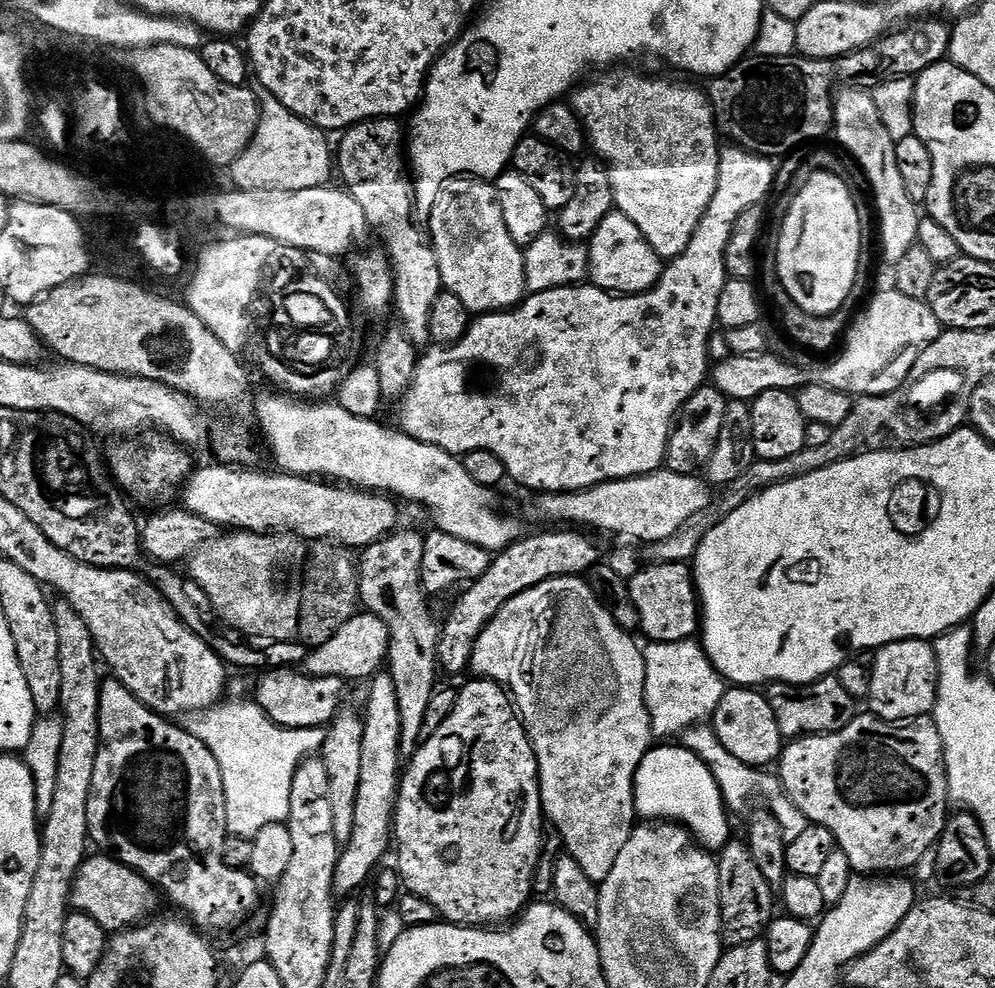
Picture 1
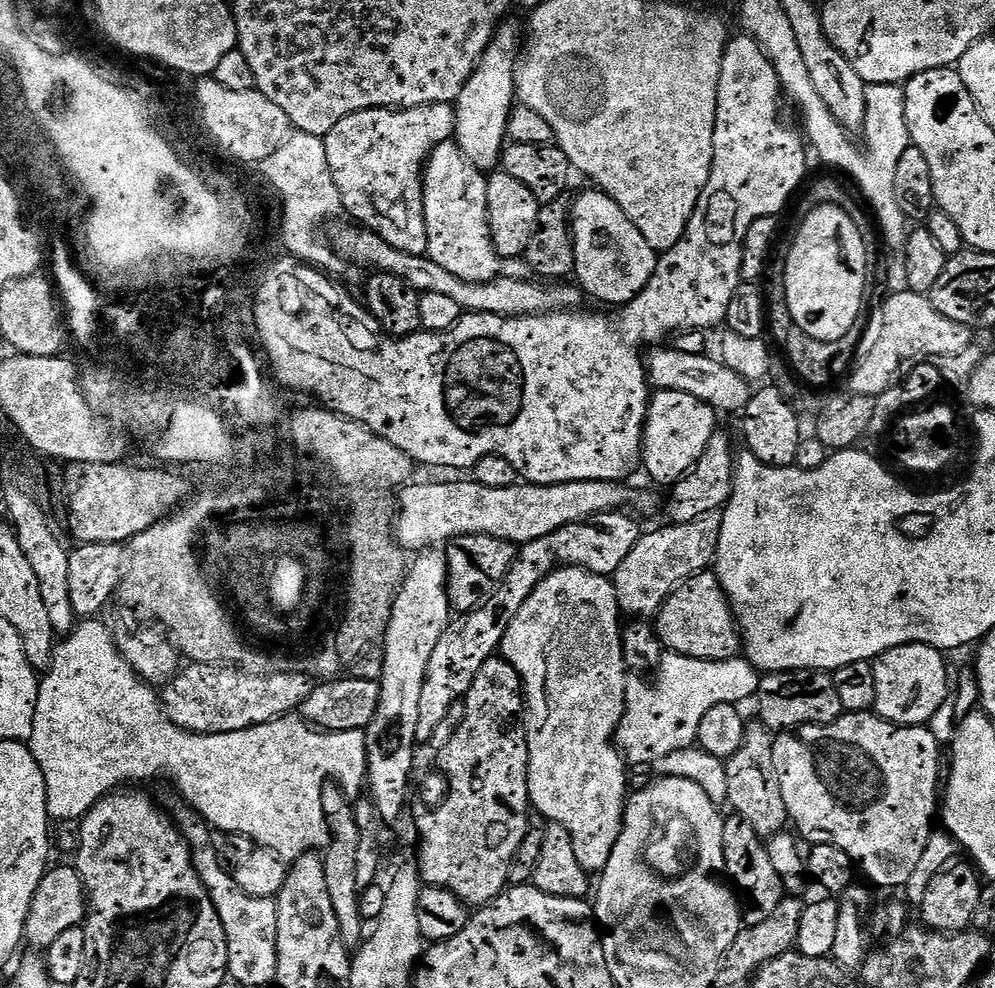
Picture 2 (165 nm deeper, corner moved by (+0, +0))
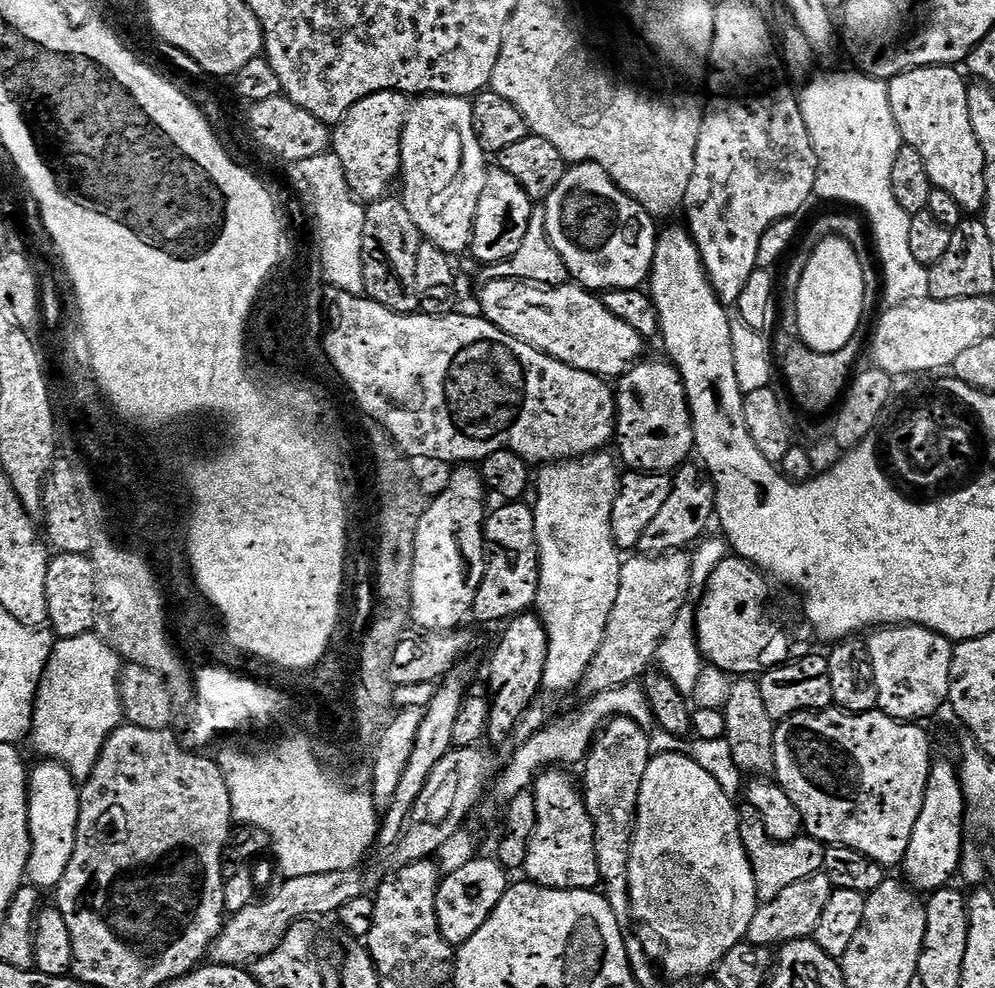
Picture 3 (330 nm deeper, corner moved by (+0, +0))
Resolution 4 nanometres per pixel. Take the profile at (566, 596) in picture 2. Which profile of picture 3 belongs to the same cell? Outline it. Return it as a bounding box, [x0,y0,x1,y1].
[531,450,621,692]

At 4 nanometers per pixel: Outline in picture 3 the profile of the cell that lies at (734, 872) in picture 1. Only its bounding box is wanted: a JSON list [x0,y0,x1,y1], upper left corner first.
[739,810,825,902]

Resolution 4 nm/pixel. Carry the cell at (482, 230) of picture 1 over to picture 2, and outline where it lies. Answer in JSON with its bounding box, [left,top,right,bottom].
[424,142,502,284]

